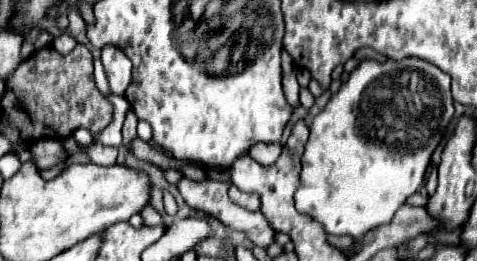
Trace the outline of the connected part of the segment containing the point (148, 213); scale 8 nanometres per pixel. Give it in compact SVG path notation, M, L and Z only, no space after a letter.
M150 205L142 209L144 224L164 224L162 216Z

